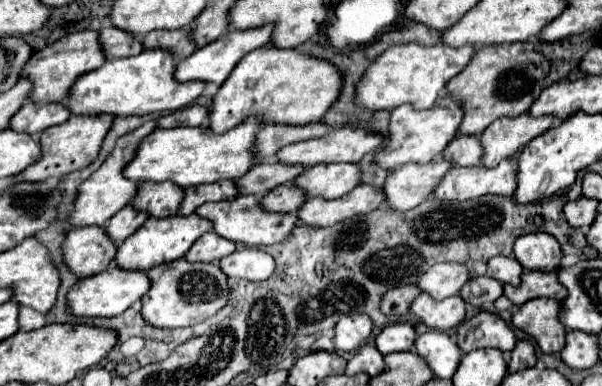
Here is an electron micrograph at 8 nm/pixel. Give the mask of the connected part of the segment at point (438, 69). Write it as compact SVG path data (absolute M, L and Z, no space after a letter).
M419 42L395 44L367 68L365 76L357 84L355 102L367 110L393 110L405 102L413 104L417 110L431 108L437 96L447 86L447 82L455 78L455 74L465 70L473 54L475 54L473 46L461 46L461 48L451 48L447 44L423 46Z

